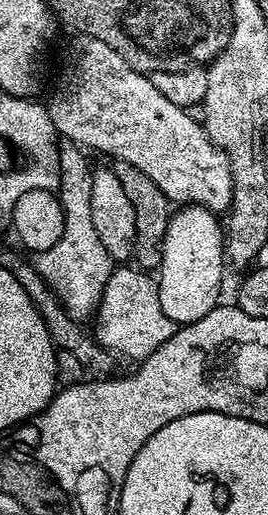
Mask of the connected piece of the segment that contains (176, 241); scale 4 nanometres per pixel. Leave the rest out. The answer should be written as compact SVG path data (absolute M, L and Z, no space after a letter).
M188 204L180 209L177 209L173 213L171 220L168 222L166 236L163 240L163 260L160 262L160 268L156 279L157 286L159 288L159 299L161 301L162 310L166 316L171 318L172 322L175 322L178 326L188 325L194 320L201 319L202 316L210 312L213 307L219 303L220 298L218 298L218 296L222 286L222 276L224 274L224 270L226 271L226 255L224 253L224 230L221 221L219 224L217 218L219 217L213 211L210 211L202 206Z

